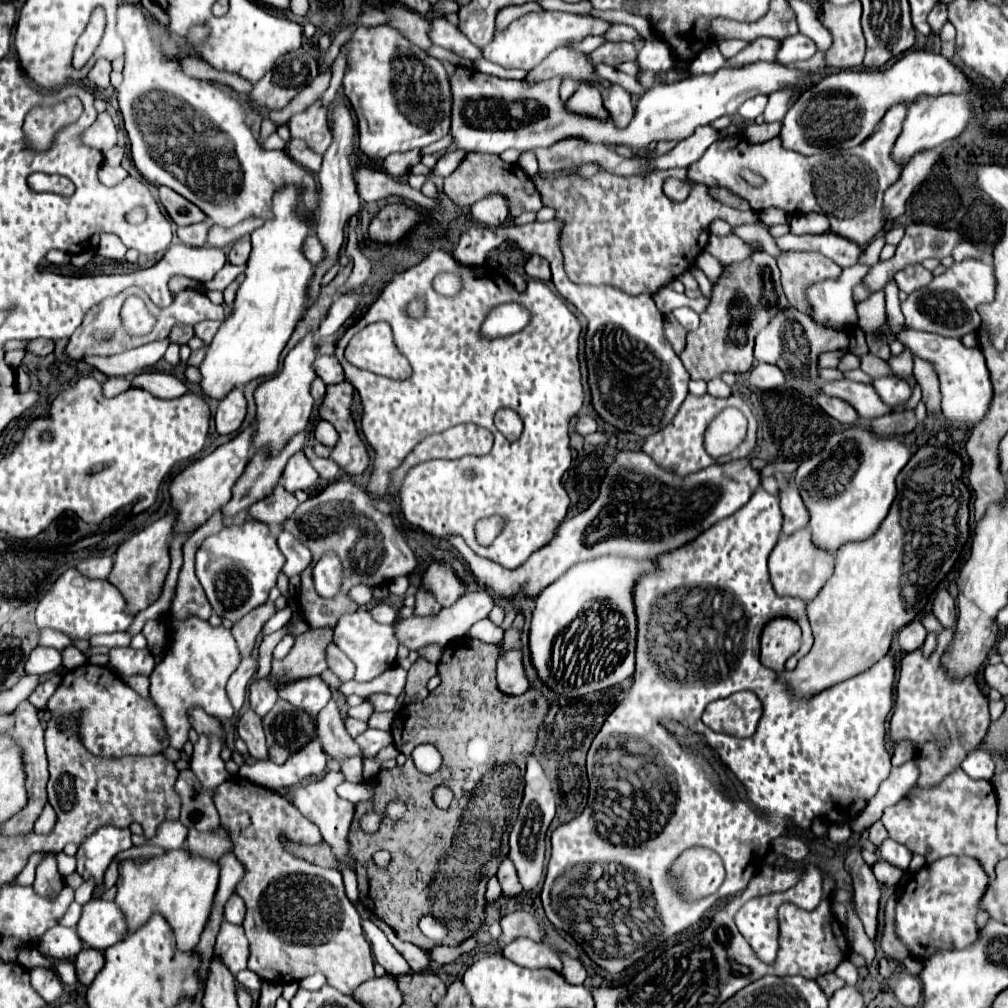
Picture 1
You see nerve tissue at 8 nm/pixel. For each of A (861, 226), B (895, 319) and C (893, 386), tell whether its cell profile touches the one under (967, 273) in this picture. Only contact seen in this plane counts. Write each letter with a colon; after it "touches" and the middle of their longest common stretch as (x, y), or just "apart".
A: apart
B: touches (902, 314)
C: apart

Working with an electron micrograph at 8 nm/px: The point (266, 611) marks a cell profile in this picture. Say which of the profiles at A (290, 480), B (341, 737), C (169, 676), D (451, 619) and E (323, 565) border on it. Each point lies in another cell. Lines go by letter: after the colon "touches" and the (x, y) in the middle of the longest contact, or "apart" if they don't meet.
A: apart
B: apart
C: touches (235, 642)
D: apart
E: apart

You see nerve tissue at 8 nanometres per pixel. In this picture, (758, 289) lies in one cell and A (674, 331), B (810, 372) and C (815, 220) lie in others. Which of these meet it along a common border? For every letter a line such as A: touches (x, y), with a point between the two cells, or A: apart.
A: touches (685, 344)
B: touches (761, 330)
C: apart

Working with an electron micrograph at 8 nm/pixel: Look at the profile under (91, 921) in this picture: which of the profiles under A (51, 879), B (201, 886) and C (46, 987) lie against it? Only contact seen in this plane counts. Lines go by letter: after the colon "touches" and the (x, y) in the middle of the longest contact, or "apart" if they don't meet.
A: apart
B: touches (123, 913)
C: apart

